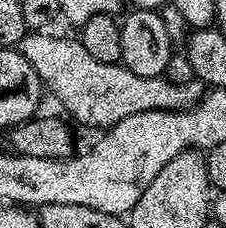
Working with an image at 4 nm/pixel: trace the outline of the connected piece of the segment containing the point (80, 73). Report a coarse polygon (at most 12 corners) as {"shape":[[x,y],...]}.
{"shape":[[27,33],[19,50],[89,127],[194,107],[207,88],[135,77],[76,39]]}

